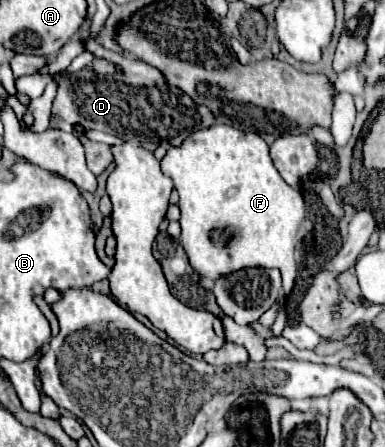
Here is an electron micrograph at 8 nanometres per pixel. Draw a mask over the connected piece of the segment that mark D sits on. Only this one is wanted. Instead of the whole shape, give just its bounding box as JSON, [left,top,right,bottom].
[52,40,214,152]

